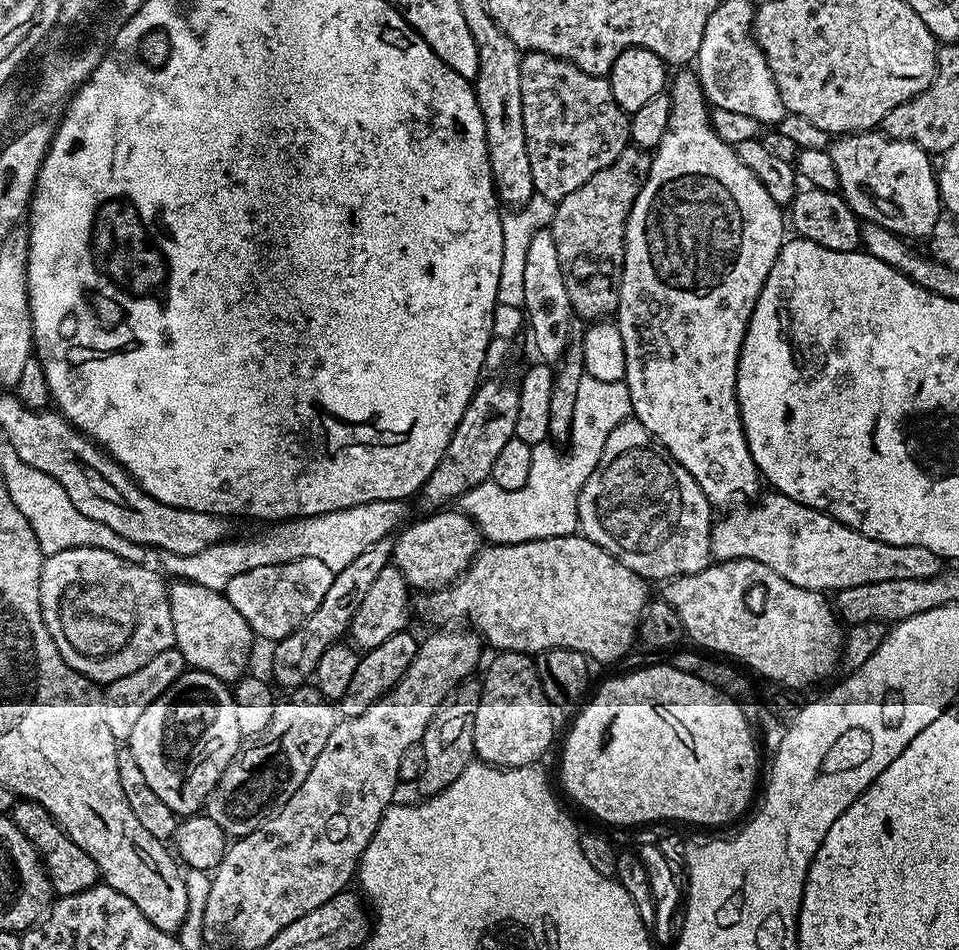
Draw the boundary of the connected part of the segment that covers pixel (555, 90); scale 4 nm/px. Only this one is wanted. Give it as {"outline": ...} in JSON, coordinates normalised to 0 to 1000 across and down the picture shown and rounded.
{"outline":[[[546,55],[542,60],[544,78],[544,124],[548,154],[553,162],[553,179],[560,203],[577,213],[599,204],[624,179],[639,173],[657,152],[656,123],[640,107],[633,83],[608,76],[593,63],[574,61],[567,55]]]}

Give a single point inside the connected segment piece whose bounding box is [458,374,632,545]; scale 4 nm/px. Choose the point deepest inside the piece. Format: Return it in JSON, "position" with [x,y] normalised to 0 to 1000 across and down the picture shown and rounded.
{"position":[570,534]}

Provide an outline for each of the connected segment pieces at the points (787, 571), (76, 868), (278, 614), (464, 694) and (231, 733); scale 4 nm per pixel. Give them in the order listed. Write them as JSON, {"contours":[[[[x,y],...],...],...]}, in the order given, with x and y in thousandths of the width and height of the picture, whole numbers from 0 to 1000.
{"contours":[[[[805,516],[802,519],[797,531],[788,531],[785,535],[764,534],[764,539],[756,547],[748,546],[743,551],[742,584],[748,591],[789,589],[789,595],[807,600],[807,604],[815,604],[815,608],[828,617],[863,625],[907,613],[928,613],[928,608],[969,611],[982,601],[982,587],[961,575],[928,575],[924,571],[903,566],[898,560],[884,556],[860,539],[849,537],[836,528],[828,528],[828,524],[818,522],[814,518]]],[[[18,841],[14,845],[10,862],[19,869],[19,874],[23,874],[23,878],[27,878],[29,885],[38,892],[42,906],[46,908],[46,915],[50,917],[54,938],[59,944],[81,941],[86,937],[98,934],[105,925],[104,914],[98,907],[98,903],[94,903],[94,899],[90,899],[90,895],[86,895],[86,891],[81,891],[81,886],[74,884],[63,873],[62,867],[55,863],[53,857],[36,842]]],[[[311,587],[290,596],[269,596],[269,600],[257,600],[257,604],[240,608],[236,626],[268,671],[276,669],[281,676],[289,676],[327,646],[344,618],[347,605],[344,596],[332,592],[332,587]]],[[[489,714],[475,725],[473,732],[464,737],[453,752],[448,764],[444,764],[444,773],[439,779],[441,785],[441,809],[433,822],[432,829],[436,838],[446,841],[460,835],[469,824],[493,803],[494,792],[494,752],[498,752],[502,717]]],[[[193,705],[165,736],[156,739],[140,763],[140,773],[131,780],[148,811],[152,824],[185,860],[203,859],[212,852],[223,827],[231,819],[236,806],[245,800],[252,786],[245,735],[235,717],[214,707]]]]}

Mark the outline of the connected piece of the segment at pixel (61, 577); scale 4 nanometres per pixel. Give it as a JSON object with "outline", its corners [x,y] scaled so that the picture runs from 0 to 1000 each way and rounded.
{"outline":[[[100,577],[65,579],[64,582],[47,584],[46,586],[46,595],[42,601],[42,641],[48,663],[52,663],[52,672],[56,672],[56,680],[60,680],[68,697],[77,705],[84,707],[90,714],[100,717],[101,721],[112,722],[123,714],[131,714],[131,709],[140,709],[140,705],[152,701],[152,697],[156,697],[156,693],[161,693],[161,688],[169,688],[169,684],[182,679],[181,655],[177,651],[177,634],[175,633],[176,616],[171,615],[172,607],[162,597],[160,597],[161,599],[156,597],[153,593],[137,594],[117,582],[112,582],[111,579]]]}

